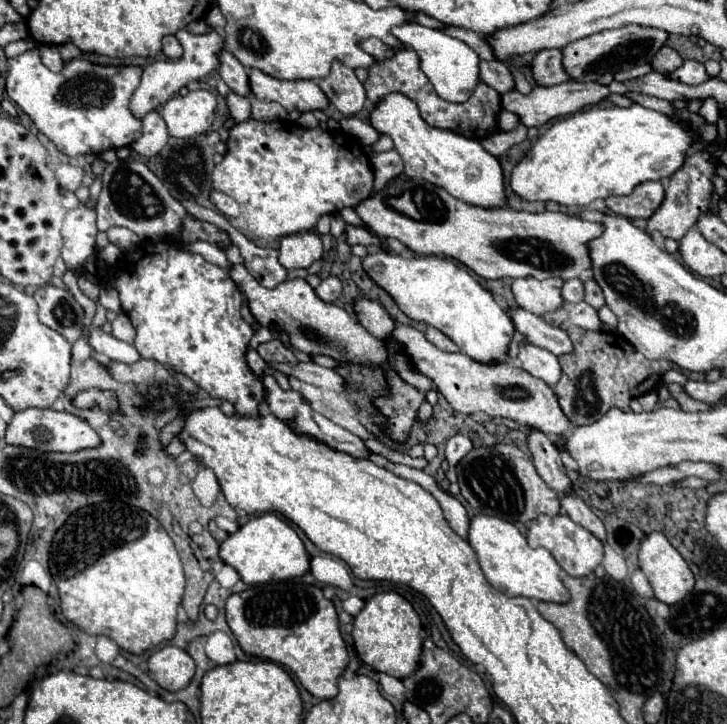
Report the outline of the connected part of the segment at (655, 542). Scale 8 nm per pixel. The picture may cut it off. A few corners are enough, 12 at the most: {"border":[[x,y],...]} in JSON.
{"border":[[662,532],[640,546],[640,570],[654,598],[680,602],[694,574]]}

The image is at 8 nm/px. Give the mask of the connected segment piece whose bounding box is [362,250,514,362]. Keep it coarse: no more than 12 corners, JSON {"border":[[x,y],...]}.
{"border":[[372,252],[366,274],[414,322],[498,362],[514,324],[466,268]]}

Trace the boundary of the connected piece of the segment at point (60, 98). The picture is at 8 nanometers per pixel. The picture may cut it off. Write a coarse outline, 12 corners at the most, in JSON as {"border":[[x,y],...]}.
{"border":[[38,46],[8,58],[6,94],[66,156],[130,146],[140,66]]}

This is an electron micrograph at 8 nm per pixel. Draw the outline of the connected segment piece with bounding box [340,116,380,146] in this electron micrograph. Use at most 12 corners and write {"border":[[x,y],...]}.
{"border":[[356,116],[342,118],[340,127],[372,146],[380,134]]}

